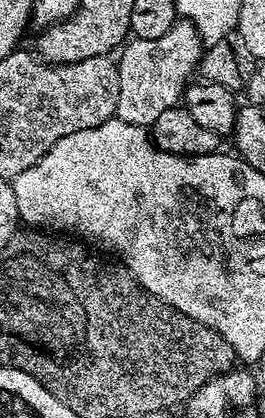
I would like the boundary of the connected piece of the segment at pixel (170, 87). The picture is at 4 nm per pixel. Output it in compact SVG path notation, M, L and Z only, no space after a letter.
M185 20L175 22L170 32L166 32L166 36L158 36L158 40L132 38L119 51L116 62L118 104L115 117L126 124L151 128L154 120L158 120L158 116L162 116L165 109L160 98L166 97L167 94L183 95L190 79L197 73L205 49L195 24Z

